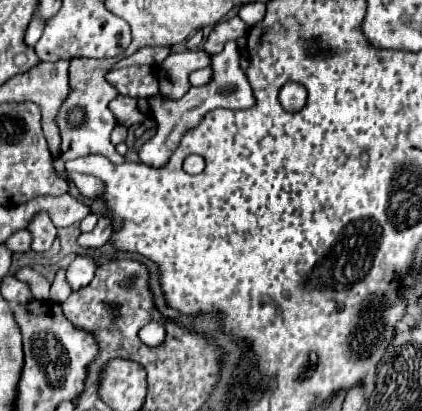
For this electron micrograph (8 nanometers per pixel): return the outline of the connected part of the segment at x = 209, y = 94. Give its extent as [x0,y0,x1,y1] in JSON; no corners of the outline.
[137,41,255,167]

